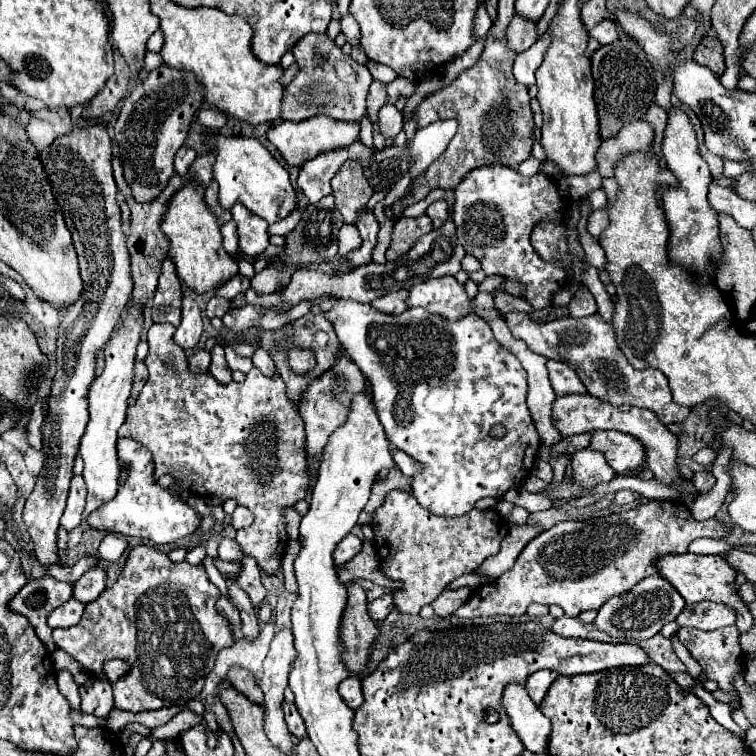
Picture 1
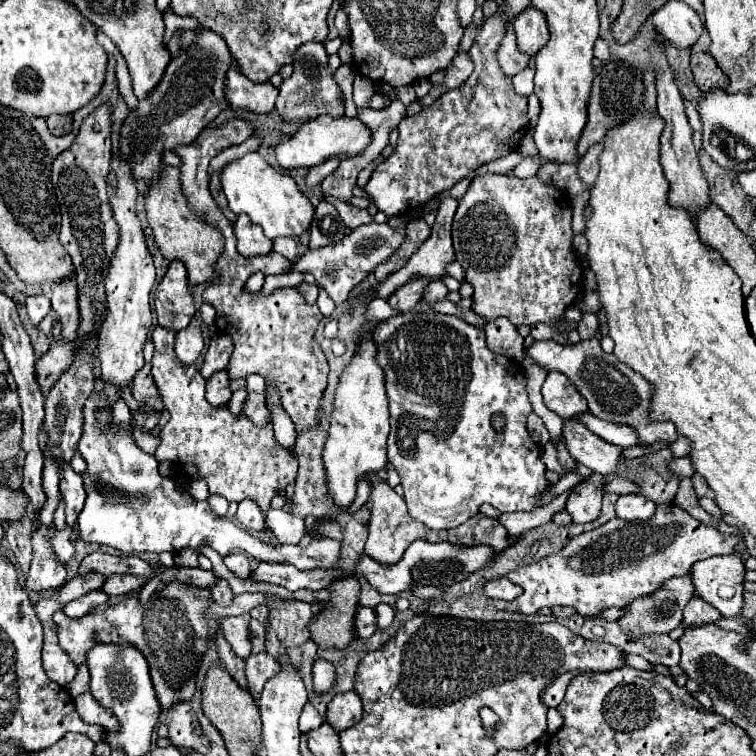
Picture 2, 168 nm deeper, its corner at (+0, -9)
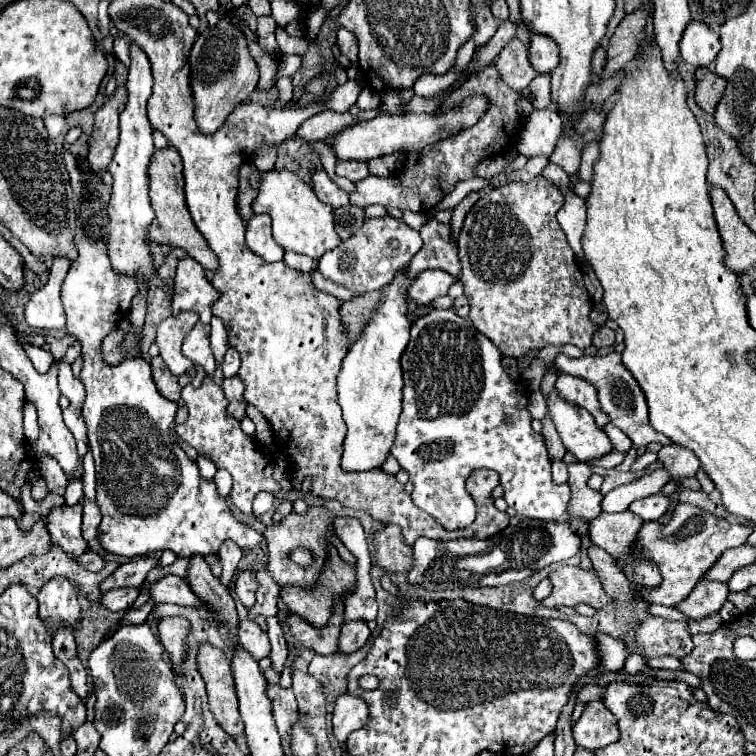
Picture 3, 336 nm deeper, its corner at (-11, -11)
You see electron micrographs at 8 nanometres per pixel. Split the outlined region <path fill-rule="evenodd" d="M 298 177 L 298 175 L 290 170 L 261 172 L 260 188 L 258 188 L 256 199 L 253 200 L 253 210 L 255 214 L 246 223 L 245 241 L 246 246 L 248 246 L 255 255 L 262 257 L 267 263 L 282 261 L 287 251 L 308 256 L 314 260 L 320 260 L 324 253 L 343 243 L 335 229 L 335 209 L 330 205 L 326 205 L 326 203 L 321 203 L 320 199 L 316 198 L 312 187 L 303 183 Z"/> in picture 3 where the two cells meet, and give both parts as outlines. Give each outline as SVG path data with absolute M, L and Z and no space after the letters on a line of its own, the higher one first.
M290 170L261 172L261 184L256 199L253 200L253 210L255 214L267 214L271 217L275 243L282 247L283 252L292 251L320 260L324 253L343 243L335 229L335 209L321 203L312 187L298 177Z
M254 214L246 224L246 246L267 263L282 261L285 252L275 243L271 217L267 214Z

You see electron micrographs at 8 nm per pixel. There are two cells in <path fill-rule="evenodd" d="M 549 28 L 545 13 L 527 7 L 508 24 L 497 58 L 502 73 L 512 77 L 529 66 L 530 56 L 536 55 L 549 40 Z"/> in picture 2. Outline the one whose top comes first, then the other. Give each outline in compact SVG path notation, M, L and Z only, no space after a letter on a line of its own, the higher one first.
M527 7L516 15L512 26L516 33L517 46L529 56L536 55L549 40L547 20L541 10Z
M508 24L501 44L498 45L497 58L502 73L512 78L529 66L530 56L517 46L516 33L512 24Z

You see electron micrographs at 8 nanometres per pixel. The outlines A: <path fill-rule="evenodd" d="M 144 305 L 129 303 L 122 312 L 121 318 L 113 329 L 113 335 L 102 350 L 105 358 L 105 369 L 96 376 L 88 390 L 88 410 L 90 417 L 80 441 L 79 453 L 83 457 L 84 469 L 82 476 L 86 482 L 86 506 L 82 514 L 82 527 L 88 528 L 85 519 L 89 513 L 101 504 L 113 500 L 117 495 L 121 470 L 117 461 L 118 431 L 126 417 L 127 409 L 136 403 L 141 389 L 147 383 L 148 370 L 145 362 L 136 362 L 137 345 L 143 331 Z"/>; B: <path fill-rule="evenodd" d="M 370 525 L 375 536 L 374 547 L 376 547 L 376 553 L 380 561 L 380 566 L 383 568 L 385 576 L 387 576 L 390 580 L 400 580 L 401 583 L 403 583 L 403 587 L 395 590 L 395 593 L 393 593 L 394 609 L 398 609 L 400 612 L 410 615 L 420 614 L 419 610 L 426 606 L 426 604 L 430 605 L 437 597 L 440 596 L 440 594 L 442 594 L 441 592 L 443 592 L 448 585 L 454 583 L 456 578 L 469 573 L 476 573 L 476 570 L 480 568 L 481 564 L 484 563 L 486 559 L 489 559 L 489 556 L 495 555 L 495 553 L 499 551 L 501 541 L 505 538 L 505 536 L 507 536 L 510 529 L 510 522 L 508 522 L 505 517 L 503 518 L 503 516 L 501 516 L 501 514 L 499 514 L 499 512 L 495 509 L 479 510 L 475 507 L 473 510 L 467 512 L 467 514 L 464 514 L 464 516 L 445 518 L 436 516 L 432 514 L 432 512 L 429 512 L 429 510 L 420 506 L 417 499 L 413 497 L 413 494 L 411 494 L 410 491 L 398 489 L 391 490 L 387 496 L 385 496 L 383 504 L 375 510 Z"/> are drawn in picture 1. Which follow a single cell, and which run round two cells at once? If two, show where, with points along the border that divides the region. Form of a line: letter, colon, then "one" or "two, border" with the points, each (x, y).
A: two, border (136, 362), (133, 369), (134, 377), (127, 400), (129, 405)
B: one

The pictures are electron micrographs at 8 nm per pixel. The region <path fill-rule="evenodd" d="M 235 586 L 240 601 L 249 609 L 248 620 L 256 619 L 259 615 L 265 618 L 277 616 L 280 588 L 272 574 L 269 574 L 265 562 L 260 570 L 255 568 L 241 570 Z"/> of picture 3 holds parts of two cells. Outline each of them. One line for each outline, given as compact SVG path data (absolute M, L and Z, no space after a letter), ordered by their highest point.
M264 562L260 570L257 570L258 590L256 590L256 602L248 611L248 620L256 619L259 615L269 618L278 614L278 598L280 588L269 574L267 564Z
M255 568L241 570L235 585L235 592L240 601L249 610L256 602L256 590L258 590L257 570Z

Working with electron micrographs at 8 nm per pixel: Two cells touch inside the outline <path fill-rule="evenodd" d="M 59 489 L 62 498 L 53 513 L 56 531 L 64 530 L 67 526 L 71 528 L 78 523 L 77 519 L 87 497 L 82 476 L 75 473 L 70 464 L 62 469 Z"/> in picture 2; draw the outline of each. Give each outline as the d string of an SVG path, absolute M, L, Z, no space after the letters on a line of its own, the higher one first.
M70 464L62 469L59 489L65 501L66 525L71 528L78 523L77 519L84 509L87 494L82 476L75 473Z
M61 498L59 500L59 505L57 506L57 509L55 509L55 513L53 513L53 519L54 519L54 525L56 528L56 531L58 530L64 530L67 525L66 525L66 516L65 516L65 501Z

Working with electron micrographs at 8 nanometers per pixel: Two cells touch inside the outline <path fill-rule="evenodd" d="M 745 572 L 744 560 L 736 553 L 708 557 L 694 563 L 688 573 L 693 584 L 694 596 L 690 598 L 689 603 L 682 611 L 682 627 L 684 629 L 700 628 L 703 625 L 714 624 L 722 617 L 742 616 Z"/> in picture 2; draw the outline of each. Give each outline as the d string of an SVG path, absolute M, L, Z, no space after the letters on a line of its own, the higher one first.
M732 553L697 561L688 574L693 584L694 596L712 605L722 617L734 618L742 616L745 572L744 560L736 553Z
M696 596L690 598L682 613L681 625L684 629L700 628L703 625L714 624L715 621L722 619L722 615L718 613L717 609L714 609L712 605L708 605L706 601Z

